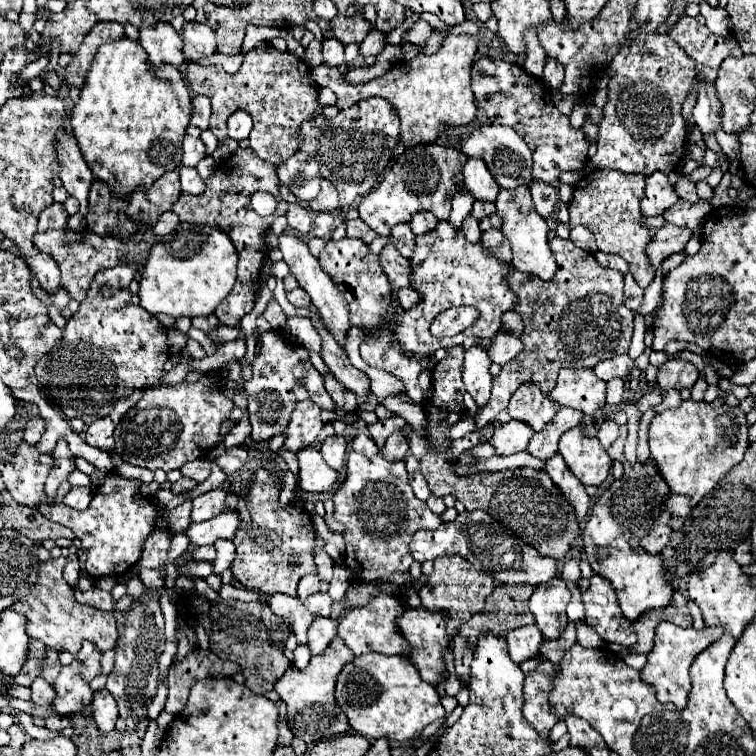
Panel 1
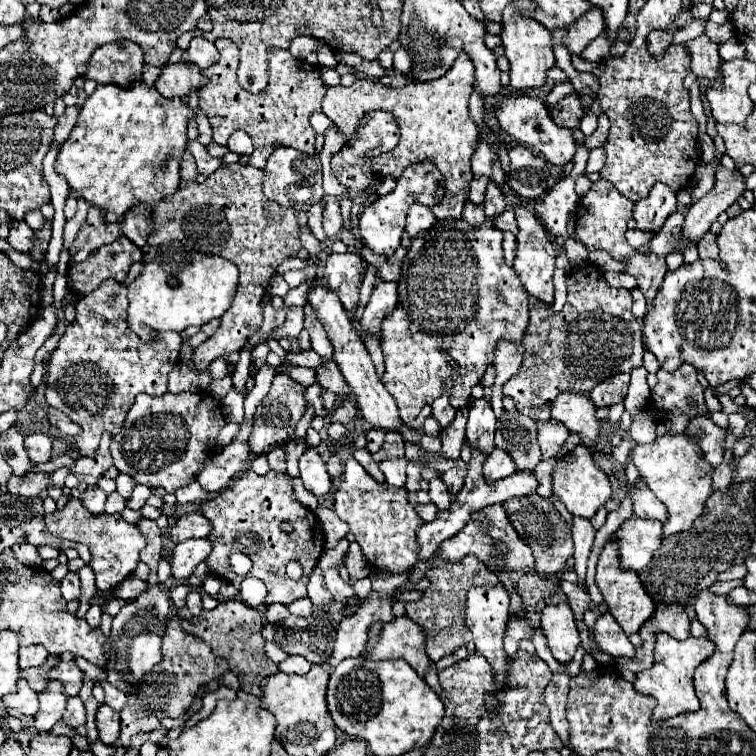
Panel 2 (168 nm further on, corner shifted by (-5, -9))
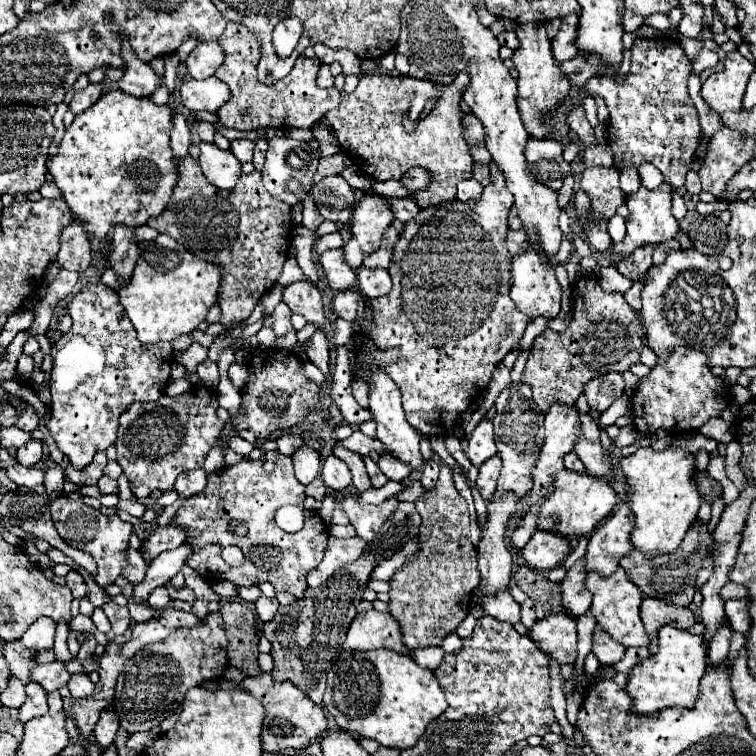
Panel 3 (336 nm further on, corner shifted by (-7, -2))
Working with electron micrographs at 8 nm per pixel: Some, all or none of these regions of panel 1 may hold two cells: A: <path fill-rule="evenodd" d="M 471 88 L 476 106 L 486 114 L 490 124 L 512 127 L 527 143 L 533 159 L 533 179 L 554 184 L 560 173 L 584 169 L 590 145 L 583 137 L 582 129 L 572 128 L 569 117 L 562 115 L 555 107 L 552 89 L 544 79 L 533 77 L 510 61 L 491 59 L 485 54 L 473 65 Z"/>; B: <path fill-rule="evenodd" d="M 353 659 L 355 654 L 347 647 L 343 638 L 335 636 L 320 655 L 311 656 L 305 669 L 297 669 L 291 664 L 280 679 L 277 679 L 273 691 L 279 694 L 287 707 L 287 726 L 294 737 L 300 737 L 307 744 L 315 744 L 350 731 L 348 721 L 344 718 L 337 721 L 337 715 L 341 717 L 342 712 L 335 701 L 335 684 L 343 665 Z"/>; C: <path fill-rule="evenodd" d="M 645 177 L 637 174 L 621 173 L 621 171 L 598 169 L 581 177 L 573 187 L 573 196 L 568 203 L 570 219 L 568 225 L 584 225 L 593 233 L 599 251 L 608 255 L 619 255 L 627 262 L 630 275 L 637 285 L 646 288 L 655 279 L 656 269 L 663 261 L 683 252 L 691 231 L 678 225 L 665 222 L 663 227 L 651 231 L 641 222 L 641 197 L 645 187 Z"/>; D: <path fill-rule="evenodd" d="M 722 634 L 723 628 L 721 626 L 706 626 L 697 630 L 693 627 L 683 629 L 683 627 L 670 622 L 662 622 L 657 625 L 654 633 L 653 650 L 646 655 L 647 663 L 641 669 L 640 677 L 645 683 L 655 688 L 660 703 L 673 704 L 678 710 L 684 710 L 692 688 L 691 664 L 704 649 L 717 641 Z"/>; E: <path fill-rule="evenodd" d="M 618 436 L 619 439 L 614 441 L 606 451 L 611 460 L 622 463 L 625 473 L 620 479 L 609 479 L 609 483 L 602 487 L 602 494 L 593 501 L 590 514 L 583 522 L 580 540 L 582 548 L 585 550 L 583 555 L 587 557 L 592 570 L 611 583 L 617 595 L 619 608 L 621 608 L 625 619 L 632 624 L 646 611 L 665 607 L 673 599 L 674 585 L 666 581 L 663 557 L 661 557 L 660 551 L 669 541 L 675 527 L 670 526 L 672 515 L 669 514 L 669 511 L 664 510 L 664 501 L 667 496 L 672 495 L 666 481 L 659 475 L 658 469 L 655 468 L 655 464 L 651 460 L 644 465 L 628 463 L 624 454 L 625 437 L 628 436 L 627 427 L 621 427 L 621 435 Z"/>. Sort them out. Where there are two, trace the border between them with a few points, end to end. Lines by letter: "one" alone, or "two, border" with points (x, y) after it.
A: one
B: one
C: two, border (652, 231), (645, 253), (655, 270)
D: one
E: two, border (663, 509), (658, 514), (654, 524), (638, 541), (638, 544), (648, 552), (659, 554)

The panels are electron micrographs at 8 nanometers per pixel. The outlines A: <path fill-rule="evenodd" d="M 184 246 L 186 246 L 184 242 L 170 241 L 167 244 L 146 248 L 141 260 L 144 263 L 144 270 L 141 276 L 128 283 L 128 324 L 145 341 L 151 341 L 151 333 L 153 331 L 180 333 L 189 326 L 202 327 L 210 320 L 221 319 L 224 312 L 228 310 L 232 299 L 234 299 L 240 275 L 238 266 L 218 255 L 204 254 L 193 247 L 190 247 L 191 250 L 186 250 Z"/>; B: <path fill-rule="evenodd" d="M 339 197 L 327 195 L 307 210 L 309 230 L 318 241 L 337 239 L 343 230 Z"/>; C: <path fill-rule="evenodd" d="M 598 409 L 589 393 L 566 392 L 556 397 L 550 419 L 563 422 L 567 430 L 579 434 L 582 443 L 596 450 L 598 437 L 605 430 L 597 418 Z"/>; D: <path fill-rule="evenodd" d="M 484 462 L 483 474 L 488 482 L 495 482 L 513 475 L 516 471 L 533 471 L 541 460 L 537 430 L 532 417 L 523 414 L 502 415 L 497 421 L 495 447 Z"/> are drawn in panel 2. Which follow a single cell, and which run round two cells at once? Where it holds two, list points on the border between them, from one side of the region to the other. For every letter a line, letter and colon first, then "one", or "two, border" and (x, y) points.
A: one
B: two, border (324, 198), (322, 229), (327, 237)
C: one
D: two, border (495, 447), (503, 448), (511, 456), (517, 470)

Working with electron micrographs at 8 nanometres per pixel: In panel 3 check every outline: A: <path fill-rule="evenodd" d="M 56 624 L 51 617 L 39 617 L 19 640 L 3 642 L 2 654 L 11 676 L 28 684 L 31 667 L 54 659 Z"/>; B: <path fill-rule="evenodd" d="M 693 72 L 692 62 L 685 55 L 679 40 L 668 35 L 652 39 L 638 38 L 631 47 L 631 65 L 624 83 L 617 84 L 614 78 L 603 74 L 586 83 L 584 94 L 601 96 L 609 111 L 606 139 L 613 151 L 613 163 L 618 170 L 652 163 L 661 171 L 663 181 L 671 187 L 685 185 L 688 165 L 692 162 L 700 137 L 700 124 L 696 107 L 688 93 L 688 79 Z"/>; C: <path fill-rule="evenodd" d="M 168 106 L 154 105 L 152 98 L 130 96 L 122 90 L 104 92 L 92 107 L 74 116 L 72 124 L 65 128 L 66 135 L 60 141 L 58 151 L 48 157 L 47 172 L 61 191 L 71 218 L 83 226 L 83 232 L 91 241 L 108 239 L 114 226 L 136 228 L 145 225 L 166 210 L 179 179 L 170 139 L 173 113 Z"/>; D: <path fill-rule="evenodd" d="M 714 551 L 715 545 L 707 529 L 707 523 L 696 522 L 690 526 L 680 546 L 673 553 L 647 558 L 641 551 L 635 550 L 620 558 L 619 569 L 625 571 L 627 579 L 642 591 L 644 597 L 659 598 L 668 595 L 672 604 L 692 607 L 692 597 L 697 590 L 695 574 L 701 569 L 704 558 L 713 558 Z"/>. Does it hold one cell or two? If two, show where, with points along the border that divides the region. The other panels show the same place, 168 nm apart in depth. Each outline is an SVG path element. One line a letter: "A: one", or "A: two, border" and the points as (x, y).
A: two, border (20, 639), (30, 649), (49, 649), (51, 651)
B: one
C: one
D: one

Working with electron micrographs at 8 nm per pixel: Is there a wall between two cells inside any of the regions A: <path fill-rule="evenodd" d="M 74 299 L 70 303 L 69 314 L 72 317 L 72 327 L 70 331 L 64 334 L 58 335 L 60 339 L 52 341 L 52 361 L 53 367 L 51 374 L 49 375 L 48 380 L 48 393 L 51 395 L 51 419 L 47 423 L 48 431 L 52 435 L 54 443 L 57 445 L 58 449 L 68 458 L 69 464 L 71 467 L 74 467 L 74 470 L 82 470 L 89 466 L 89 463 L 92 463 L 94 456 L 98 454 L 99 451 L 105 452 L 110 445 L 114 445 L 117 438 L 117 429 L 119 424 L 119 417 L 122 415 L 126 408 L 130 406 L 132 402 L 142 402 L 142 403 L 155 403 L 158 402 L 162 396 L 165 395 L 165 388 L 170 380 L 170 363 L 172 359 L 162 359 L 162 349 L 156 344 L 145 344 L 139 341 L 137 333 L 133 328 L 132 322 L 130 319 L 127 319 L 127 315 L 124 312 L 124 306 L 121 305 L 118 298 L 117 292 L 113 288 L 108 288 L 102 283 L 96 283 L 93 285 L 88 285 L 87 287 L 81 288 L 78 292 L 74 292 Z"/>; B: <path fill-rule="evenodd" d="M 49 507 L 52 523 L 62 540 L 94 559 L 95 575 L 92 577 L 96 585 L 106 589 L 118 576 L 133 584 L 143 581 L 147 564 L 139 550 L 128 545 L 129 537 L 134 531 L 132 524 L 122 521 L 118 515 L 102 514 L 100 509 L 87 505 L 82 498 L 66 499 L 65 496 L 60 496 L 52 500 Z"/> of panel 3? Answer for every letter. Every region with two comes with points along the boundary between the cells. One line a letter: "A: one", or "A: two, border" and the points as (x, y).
A: one
B: two, border (128, 545), (124, 551), (126, 564), (120, 573), (121, 575)

